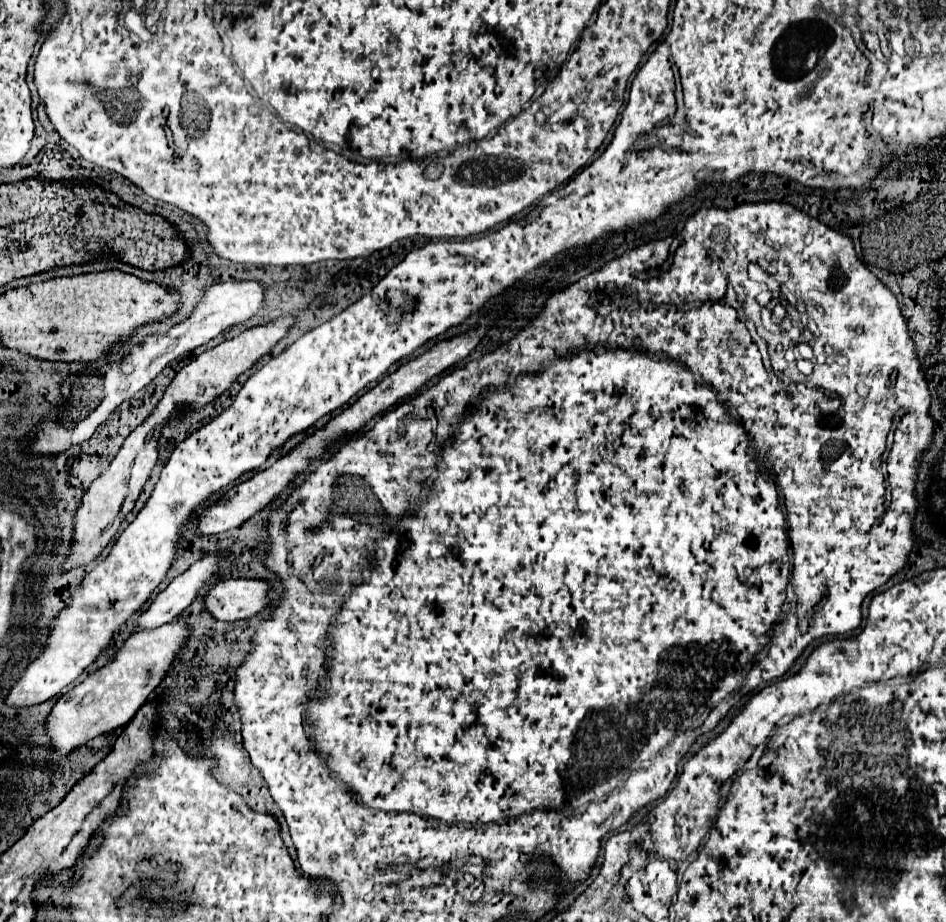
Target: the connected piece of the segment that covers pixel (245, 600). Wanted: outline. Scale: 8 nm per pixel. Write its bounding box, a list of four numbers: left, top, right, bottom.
[206,578,270,622]

